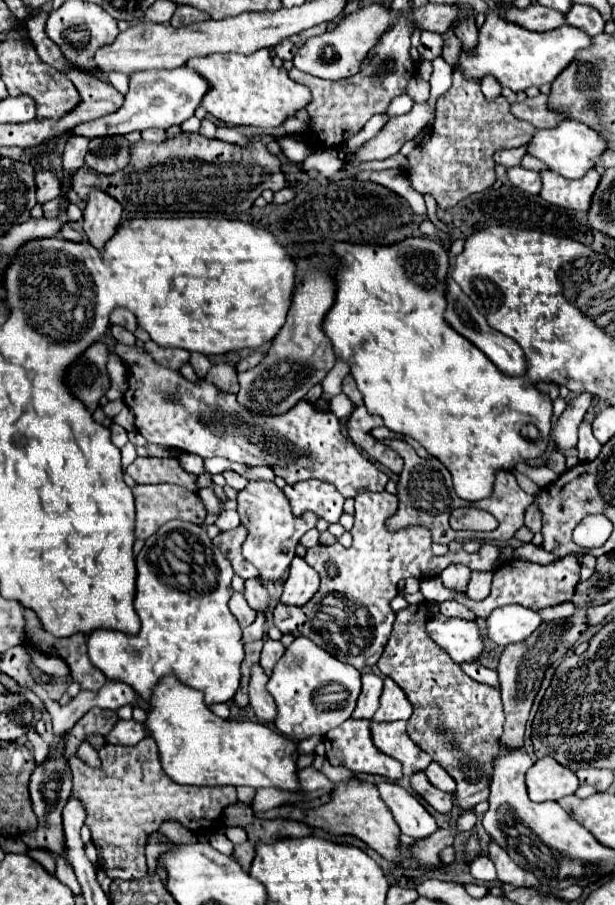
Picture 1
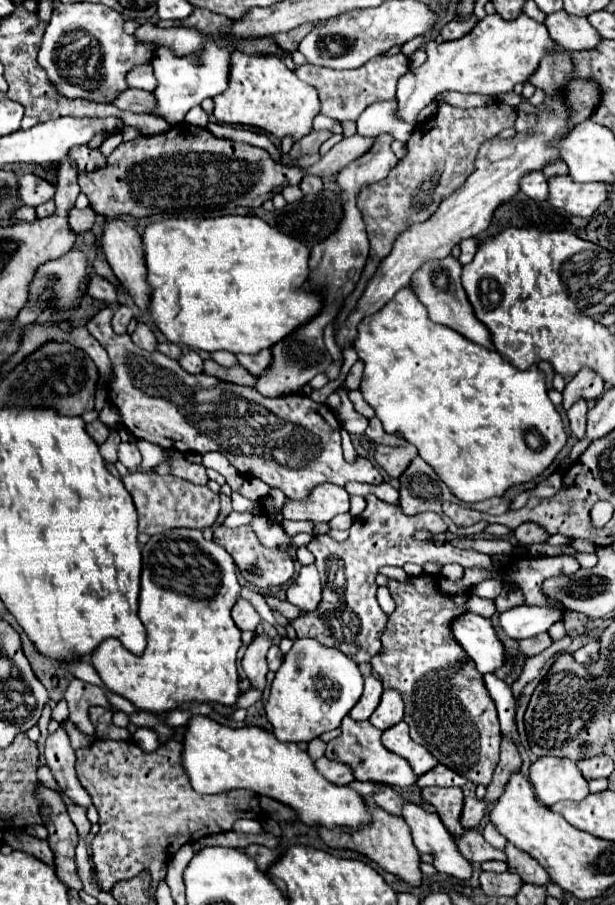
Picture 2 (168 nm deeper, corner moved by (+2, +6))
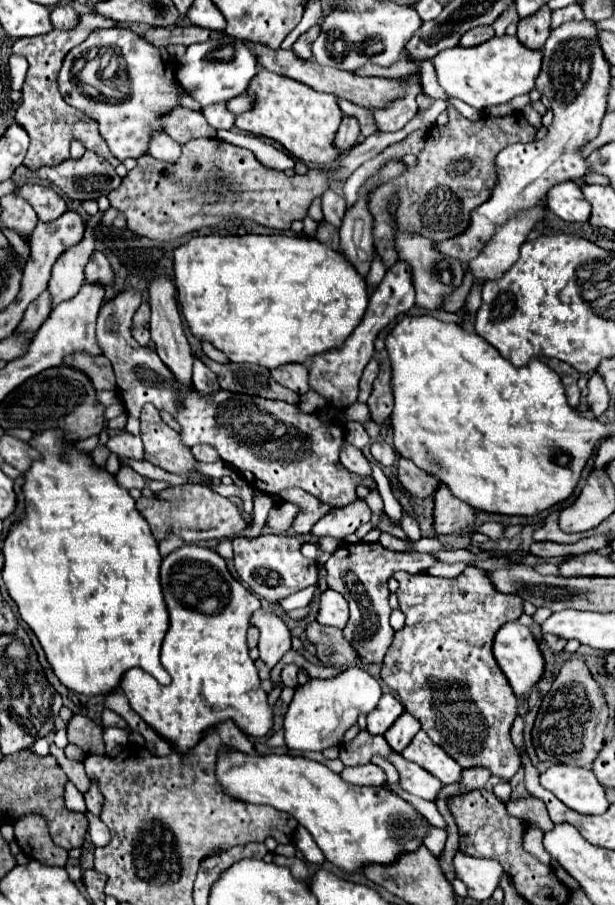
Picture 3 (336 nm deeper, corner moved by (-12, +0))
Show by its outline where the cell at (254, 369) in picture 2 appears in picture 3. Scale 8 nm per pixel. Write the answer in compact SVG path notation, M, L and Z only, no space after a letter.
M285 364L285 366L279 366L279 368L273 368L269 370L271 376L285 388L291 388L295 390L297 394L305 394L309 390L309 372L307 372L307 366L305 364Z

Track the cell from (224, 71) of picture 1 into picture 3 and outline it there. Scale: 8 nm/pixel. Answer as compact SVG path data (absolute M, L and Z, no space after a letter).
M269 70L257 72L247 88L247 94L253 98L253 108L235 118L235 126L239 130L273 138L281 142L293 158L305 162L325 166L337 158L339 152L333 148L333 136L343 114L335 96L327 92L315 92L307 84L299 84L297 80L289 80L287 76L279 76Z

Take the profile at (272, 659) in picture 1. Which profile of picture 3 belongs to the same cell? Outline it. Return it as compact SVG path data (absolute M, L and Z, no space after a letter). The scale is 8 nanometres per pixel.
M287 664L281 672L281 678L283 678L283 684L289 686L289 688L295 688L297 686L297 672L299 672L299 666L295 664Z

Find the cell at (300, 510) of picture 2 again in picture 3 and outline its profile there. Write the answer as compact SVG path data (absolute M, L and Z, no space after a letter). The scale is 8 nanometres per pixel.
M357 498L347 506L329 510L319 522L315 522L311 532L315 536L333 536L337 540L343 540L345 536L353 534L357 526L369 522L369 518L371 518L369 506L365 504L365 500Z

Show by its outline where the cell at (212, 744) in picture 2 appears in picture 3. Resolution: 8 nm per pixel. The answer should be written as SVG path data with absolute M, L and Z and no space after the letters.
M223 746L217 752L215 778L231 798L289 812L311 832L325 858L345 872L355 872L369 862L391 864L399 854L417 850L425 836L417 810L401 796L383 788L347 784L325 764L305 756L241 754Z

